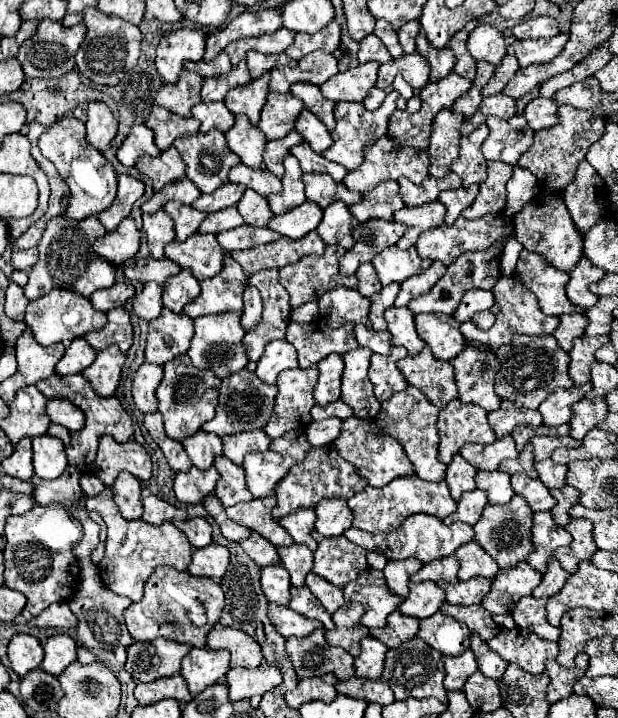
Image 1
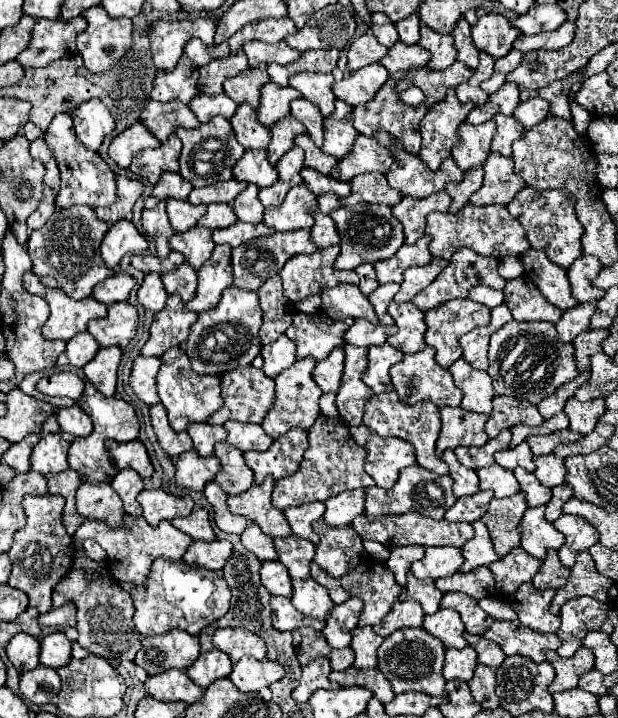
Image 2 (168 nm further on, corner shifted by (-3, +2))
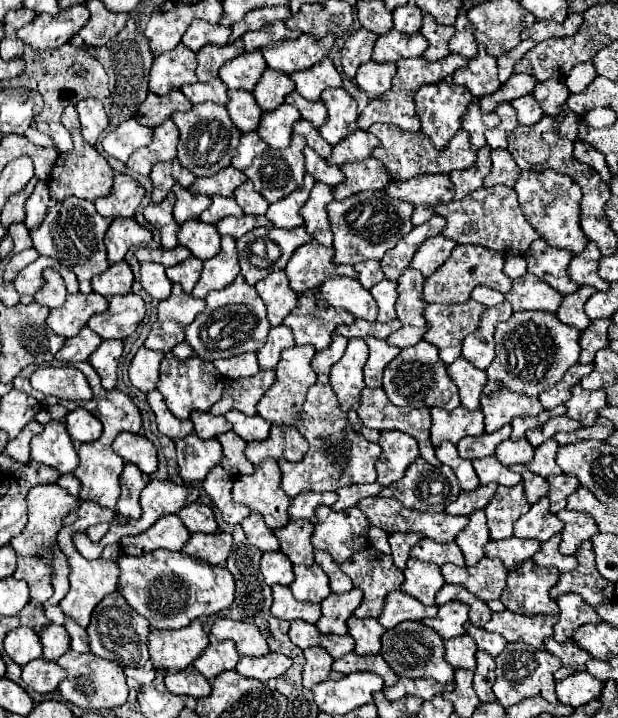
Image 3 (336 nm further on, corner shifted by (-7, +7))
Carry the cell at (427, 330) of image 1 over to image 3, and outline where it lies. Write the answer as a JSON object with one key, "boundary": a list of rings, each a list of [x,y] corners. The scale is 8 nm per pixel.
{"boundary":[[[472,298],[462,304],[428,304],[424,318],[428,322],[426,342],[432,342],[440,350],[444,364],[452,364],[462,354],[462,340],[478,330],[484,306]]]}

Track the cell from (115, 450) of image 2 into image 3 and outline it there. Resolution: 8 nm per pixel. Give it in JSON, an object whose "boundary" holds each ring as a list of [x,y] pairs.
{"boundary":[[[122,432],[116,436],[112,444],[114,452],[122,456],[126,462],[136,464],[144,474],[152,474],[158,468],[158,456],[154,444],[142,434]]]}

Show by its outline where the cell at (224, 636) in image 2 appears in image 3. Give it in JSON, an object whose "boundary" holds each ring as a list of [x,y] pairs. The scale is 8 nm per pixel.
{"boundary":[[[218,618],[210,632],[218,640],[226,640],[226,638],[232,640],[240,656],[266,656],[270,652],[266,638],[254,624]]]}

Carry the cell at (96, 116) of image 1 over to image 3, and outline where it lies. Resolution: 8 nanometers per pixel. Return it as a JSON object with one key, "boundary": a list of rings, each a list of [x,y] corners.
{"boundary":[[[82,100],[76,106],[78,114],[80,114],[80,124],[82,124],[82,136],[88,144],[96,144],[98,136],[106,130],[108,126],[108,116],[104,112],[104,106],[100,100]]]}

